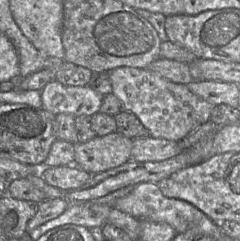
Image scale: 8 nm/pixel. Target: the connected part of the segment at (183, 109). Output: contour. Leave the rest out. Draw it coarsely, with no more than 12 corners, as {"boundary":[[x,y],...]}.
{"boundary":[[148,68],[107,74],[153,138],[180,142],[213,105]]}

